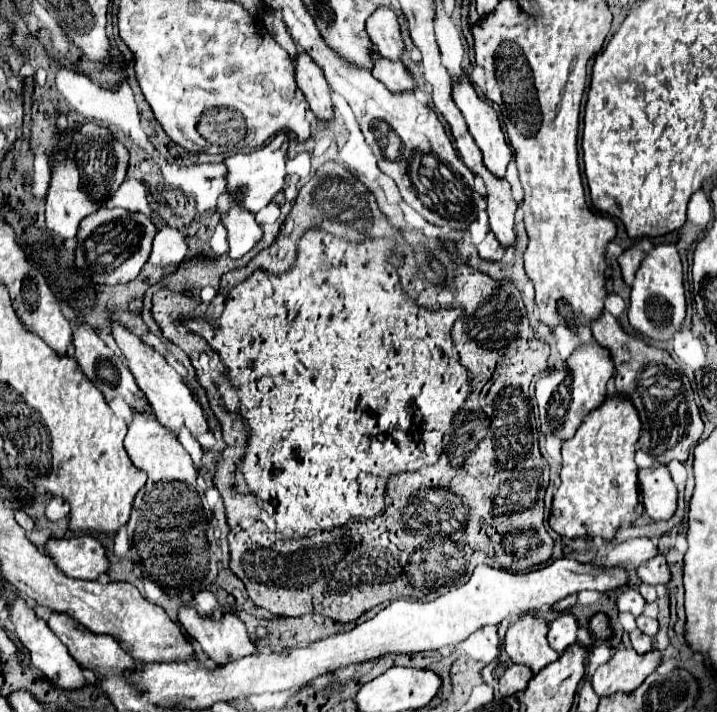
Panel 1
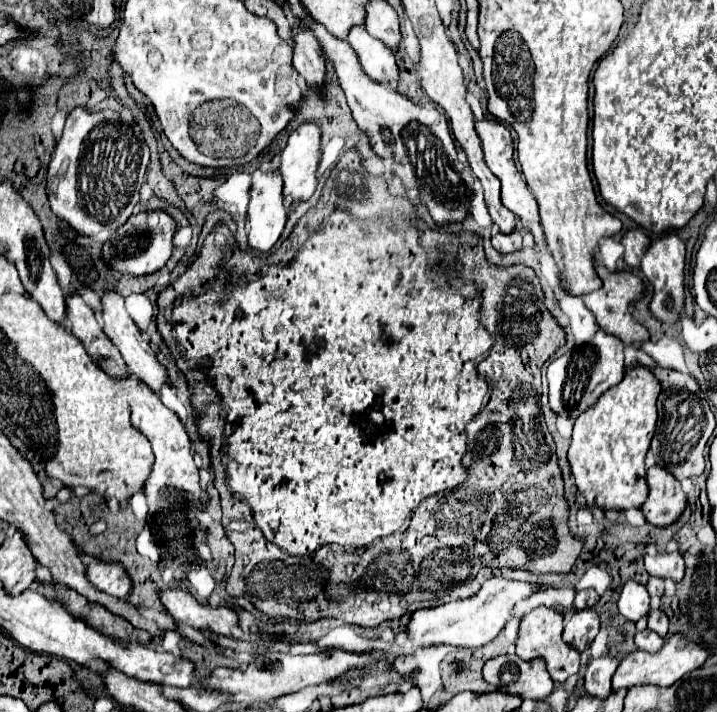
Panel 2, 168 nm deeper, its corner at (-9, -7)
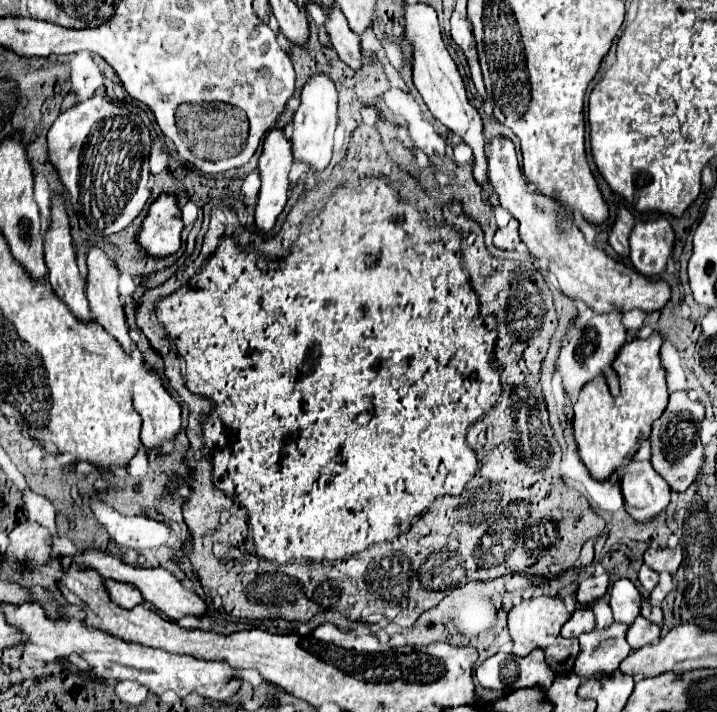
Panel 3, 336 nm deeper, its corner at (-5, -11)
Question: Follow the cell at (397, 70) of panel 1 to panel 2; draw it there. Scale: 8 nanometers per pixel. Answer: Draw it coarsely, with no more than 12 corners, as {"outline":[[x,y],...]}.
{"outline":[[351,28],[365,72],[381,84],[399,82],[393,52],[365,28]]}

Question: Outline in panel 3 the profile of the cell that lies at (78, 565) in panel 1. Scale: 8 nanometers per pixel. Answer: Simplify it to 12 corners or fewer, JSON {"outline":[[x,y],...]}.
{"outline":[[107,580],[111,600],[123,608],[143,604],[133,584]]}

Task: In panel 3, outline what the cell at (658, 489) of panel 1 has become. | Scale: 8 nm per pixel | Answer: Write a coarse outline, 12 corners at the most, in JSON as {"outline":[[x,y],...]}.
{"outline":[[649,460],[621,468],[629,516],[647,522],[667,508],[671,490]]}

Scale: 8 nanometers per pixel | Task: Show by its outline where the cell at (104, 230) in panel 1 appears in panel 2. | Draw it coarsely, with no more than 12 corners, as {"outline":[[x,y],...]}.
{"outline":[[141,212],[103,244],[109,270],[145,276],[169,260],[175,222]]}

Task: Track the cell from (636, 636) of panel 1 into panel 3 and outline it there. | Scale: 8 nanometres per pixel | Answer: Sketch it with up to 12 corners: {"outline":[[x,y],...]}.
{"outline":[[637,616],[627,642],[637,650],[659,640],[659,626]]}

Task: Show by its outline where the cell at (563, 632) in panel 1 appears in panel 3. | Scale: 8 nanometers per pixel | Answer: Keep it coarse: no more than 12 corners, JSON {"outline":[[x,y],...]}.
{"outline":[[577,608],[563,624],[565,638],[595,630],[591,608]]}

